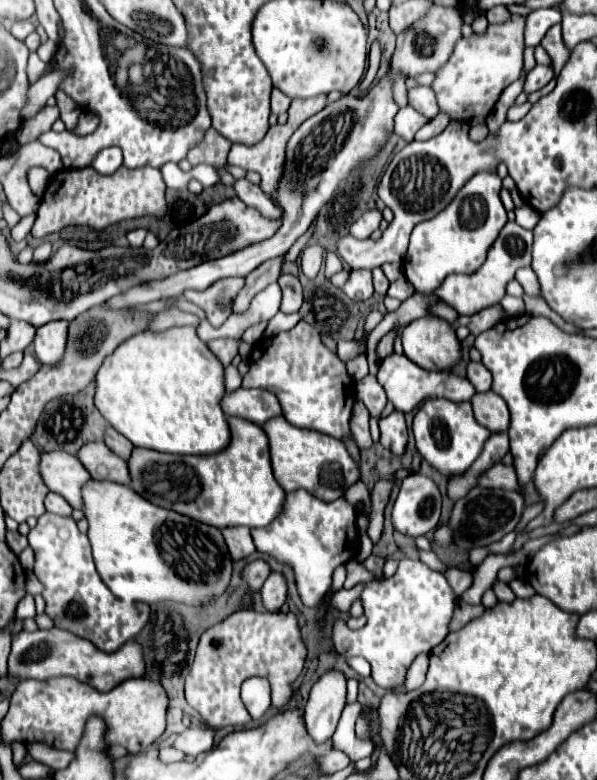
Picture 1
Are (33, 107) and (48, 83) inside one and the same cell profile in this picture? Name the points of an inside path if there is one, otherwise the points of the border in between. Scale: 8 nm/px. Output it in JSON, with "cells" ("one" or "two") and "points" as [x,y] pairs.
{"cells":"one","points":[[38,95]]}

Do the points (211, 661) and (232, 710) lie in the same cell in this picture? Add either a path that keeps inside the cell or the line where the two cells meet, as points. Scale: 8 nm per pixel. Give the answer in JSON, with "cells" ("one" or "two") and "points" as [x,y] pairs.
{"cells":"one","points":[[218,676],[224,695]]}

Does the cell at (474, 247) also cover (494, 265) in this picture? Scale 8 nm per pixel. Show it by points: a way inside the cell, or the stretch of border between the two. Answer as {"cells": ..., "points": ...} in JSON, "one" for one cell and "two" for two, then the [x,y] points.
{"cells":"two","points":[[463,274],[475,273],[483,266],[484,261],[487,259],[488,249],[491,249],[496,237],[499,237],[500,233]]}

